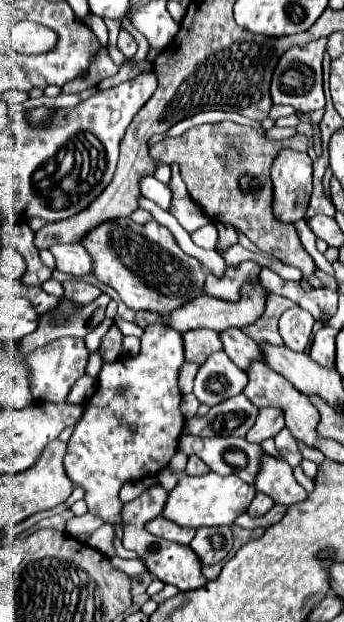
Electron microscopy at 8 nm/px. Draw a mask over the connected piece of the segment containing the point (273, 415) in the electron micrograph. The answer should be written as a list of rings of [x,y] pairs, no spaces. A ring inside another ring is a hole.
[[[262,408],[258,414],[256,424],[250,428],[250,432],[244,436],[248,442],[262,444],[268,438],[274,438],[284,428],[284,414],[274,408]]]

